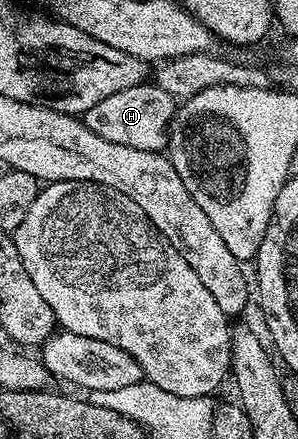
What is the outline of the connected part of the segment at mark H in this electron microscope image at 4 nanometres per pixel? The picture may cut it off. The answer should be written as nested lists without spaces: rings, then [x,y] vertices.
[[[143,83],[108,95],[108,99],[96,103],[96,107],[88,107],[80,119],[88,131],[96,131],[96,135],[108,139],[108,143],[124,143],[124,147],[136,147],[136,151],[156,153],[167,148],[175,108],[176,98],[172,94],[161,90],[155,83]]]

